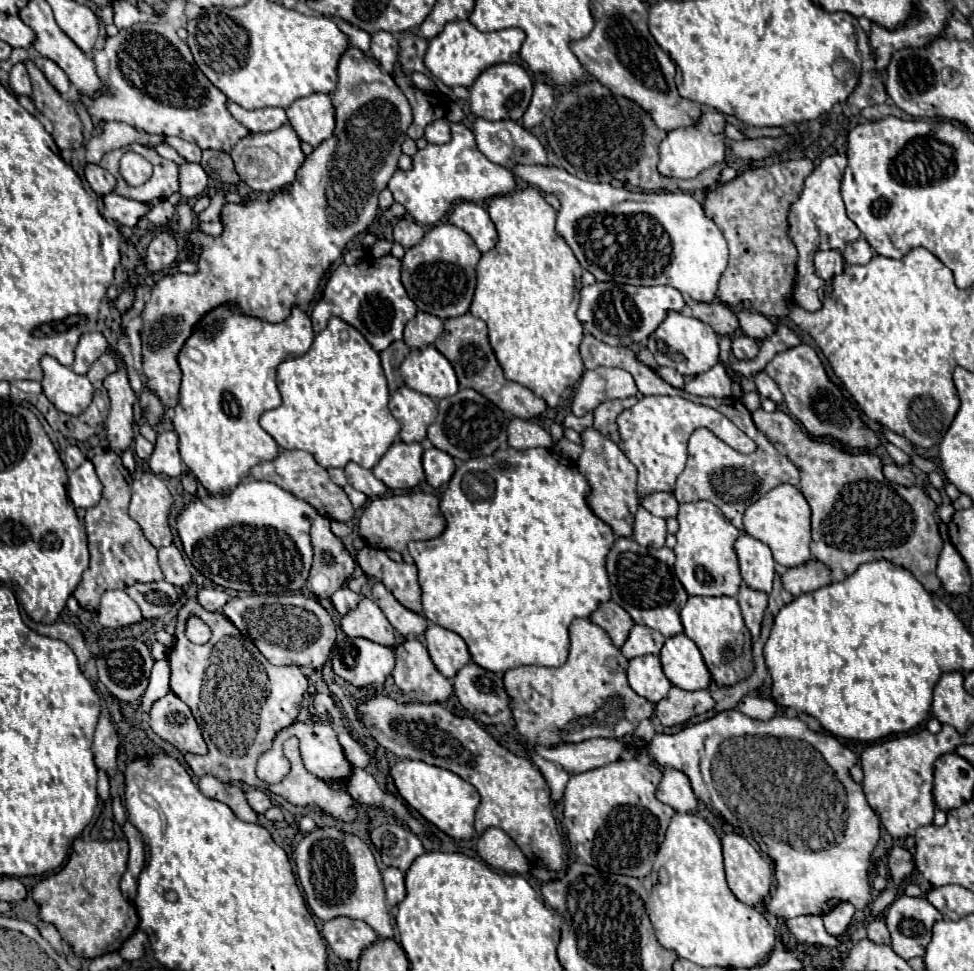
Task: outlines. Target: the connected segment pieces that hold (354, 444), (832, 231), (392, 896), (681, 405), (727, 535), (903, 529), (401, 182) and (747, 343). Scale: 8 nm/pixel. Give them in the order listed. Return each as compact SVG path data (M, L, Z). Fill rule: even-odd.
M331 318L329 326L315 336L311 348L303 356L285 360L279 366L277 388L283 396L283 404L263 414L261 426L283 450L311 452L323 468L345 468L347 462L357 462L363 468L373 468L395 442L401 430L401 424L391 416L387 408L387 380L379 362L379 354L371 348L359 330L341 318Z
M836 153L823 158L821 164L807 176L801 194L795 200L795 204L791 204L789 216L787 216L789 238L799 252L797 284L795 284L795 292L793 292L793 302L795 302L795 306L805 308L809 312L815 312L821 308L819 288L823 286L823 280L817 278L815 270L813 270L815 252L831 250L831 248L843 250L847 246L847 242L853 242L861 236L855 222L851 222L849 216L845 214L845 204L841 200L841 178L843 178L845 166L847 166L845 154Z
M385 868L383 870L383 882L385 882L385 892L387 892L387 906L393 908L407 896L405 874L397 868Z
M643 396L633 408L623 410L617 416L619 428L619 448L629 458L629 462L637 468L637 496L649 496L653 492L673 492L677 476L683 472L685 454L687 454L687 440L697 428L709 428L715 436L719 436L731 448L747 454L755 452L757 444L741 432L729 418L721 412L693 404L685 398L671 398L671 396Z
M689 502L679 506L679 532L675 546L675 574L691 596L737 596L741 586L735 540L739 530L711 502Z
M759 408L753 412L753 422L801 472L799 490L813 512L811 556L831 568L833 582L845 580L865 562L889 560L907 568L927 592L941 588L935 568L943 540L937 528L935 502L925 490L909 490L887 482L875 454L851 454L815 440L781 410L765 412Z
M451 124L451 140L441 146L427 144L423 150L417 150L411 170L397 170L387 188L391 190L395 202L399 202L415 222L435 226L453 202L483 202L493 196L507 194L515 188L515 180L511 170L493 164L479 152L475 136L469 128L463 124Z
M739 334L733 338L733 346L731 346L733 354L737 360L753 360L759 352L759 344L757 340L745 336L745 334Z

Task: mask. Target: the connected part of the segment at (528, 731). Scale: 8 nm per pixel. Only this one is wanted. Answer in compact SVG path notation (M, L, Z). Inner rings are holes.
M575 618L569 626L569 638L571 650L563 666L545 670L541 666L519 666L503 678L513 702L515 728L523 744L559 746L589 738L619 740L653 714L653 704L631 690L627 682L629 660L613 646L603 628L589 618Z

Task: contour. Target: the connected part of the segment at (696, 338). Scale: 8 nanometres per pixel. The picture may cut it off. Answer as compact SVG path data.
M669 312L663 324L649 336L647 342L649 352L657 360L659 366L669 366L675 368L683 376L697 376L707 372L719 358L719 344L717 344L717 334L713 332L711 326L703 324L701 320L693 316L685 316L679 312Z

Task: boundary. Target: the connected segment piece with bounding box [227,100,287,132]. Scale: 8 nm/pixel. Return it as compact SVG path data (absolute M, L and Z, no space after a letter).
M227 100L227 110L231 116L241 122L251 132L269 132L287 122L283 108L261 108L261 110L245 110L239 104Z

